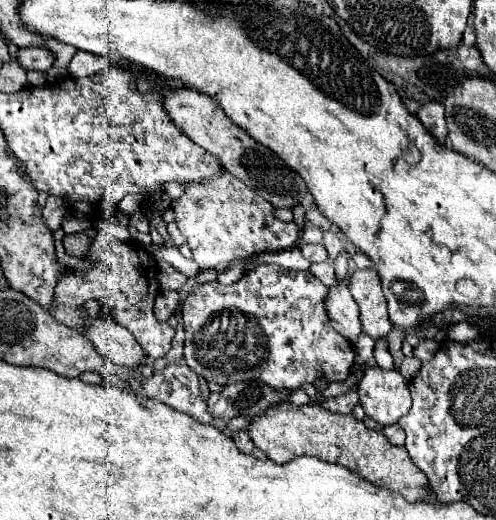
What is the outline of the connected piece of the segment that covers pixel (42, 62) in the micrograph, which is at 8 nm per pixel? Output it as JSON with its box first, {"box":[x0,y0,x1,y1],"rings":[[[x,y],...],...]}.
{"box":[17,48,53,72],"rings":[[[19,48],[17,62],[23,70],[37,70],[45,72],[53,64],[53,54],[43,48]]]}

